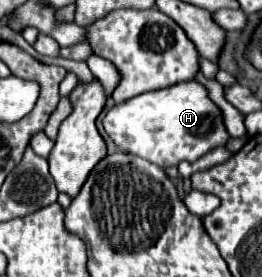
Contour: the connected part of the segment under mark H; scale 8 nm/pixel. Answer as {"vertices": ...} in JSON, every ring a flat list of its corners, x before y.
{"vertices":[[196,79,160,91,148,91,114,105,104,117,104,129,122,151,138,155,160,169,176,167,180,161,196,161,230,139,220,107]]}

